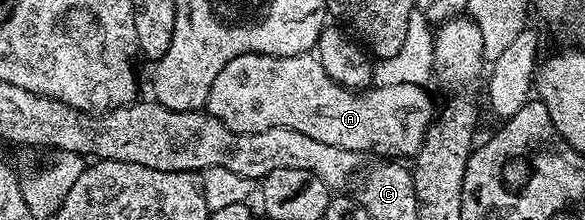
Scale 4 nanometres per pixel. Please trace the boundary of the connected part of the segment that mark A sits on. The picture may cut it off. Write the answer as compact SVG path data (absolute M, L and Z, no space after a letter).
M312 52L290 57L248 53L239 55L239 59L231 59L231 63L215 75L207 112L236 133L258 133L271 127L287 127L291 131L303 131L303 135L311 135L311 139L319 139L319 143L331 143L331 147L343 147L352 153L365 155L368 149L378 149L397 159L409 159L420 151L435 116L435 105L433 109L433 101L425 92L422 86L411 83L396 84L395 87L378 85L364 91L346 89L327 75L321 60Z

